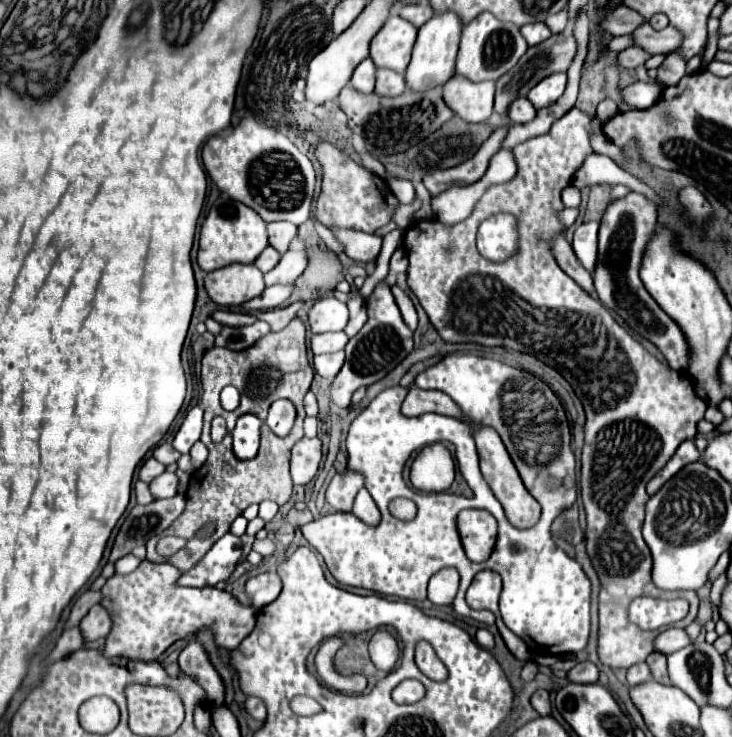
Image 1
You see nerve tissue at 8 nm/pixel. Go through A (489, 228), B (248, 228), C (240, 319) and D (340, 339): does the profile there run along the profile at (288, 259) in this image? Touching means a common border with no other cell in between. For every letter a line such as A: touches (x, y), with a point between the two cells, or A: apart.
A: apart
B: apart
C: apart
D: apart

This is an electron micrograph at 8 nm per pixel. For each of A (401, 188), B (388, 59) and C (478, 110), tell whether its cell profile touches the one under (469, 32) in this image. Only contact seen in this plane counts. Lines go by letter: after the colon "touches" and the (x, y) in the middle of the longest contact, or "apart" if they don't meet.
A: apart
B: apart
C: touches (473, 80)

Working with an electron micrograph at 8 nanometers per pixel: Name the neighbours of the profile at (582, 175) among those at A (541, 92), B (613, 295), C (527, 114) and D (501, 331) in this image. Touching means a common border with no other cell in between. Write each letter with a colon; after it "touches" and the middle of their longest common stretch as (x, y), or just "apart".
A: apart
B: touches (647, 198)
C: apart
D: touches (580, 166)

